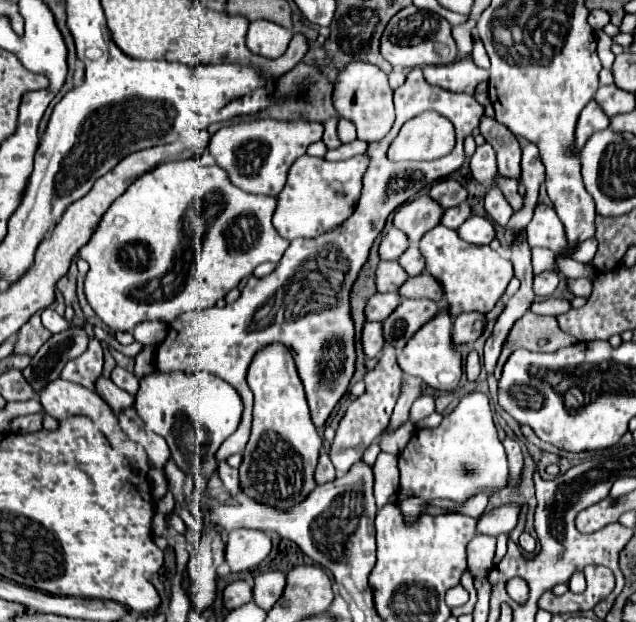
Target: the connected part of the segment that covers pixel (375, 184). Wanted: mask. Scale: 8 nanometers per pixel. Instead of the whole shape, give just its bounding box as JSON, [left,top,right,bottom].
[156,68,484,460]

